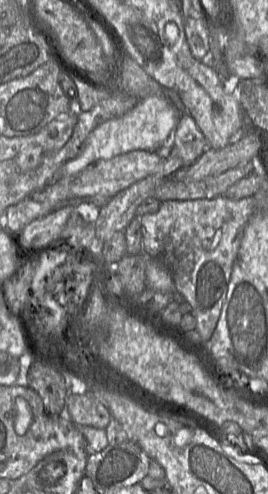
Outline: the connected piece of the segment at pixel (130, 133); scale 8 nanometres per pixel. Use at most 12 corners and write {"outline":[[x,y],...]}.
{"outline":[[145,97],[98,125],[55,181],[133,150],[168,153],[182,113]]}

